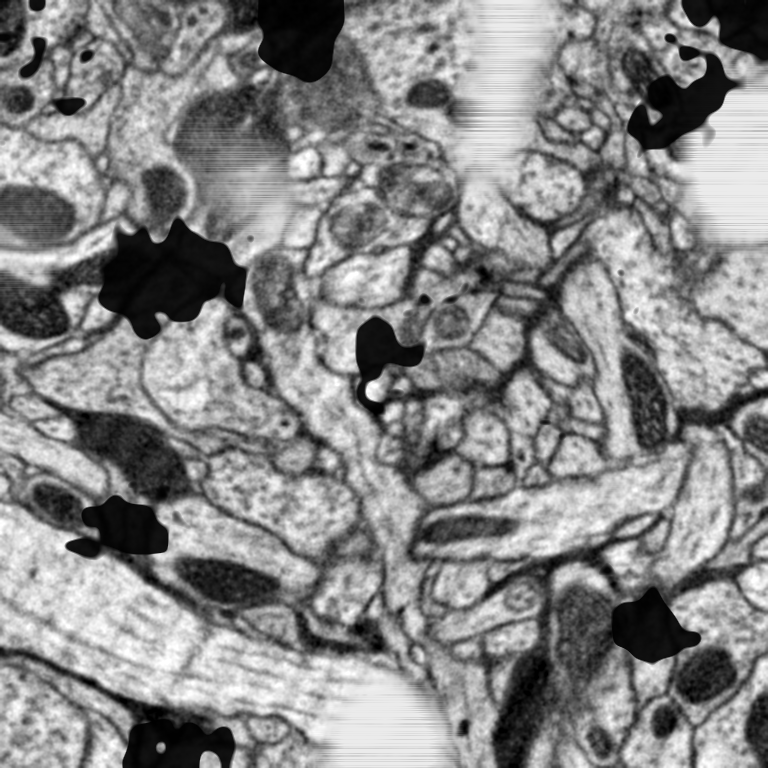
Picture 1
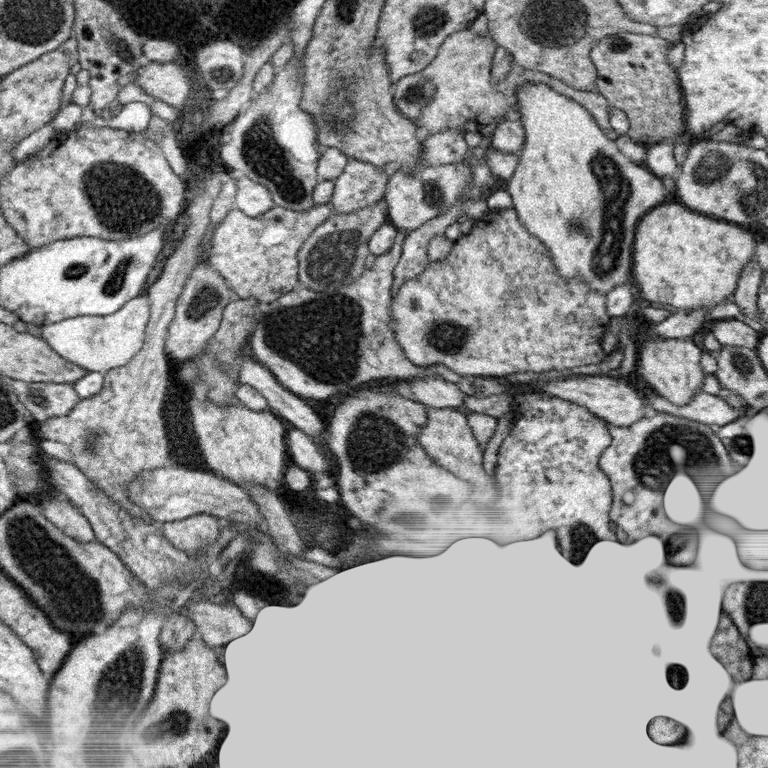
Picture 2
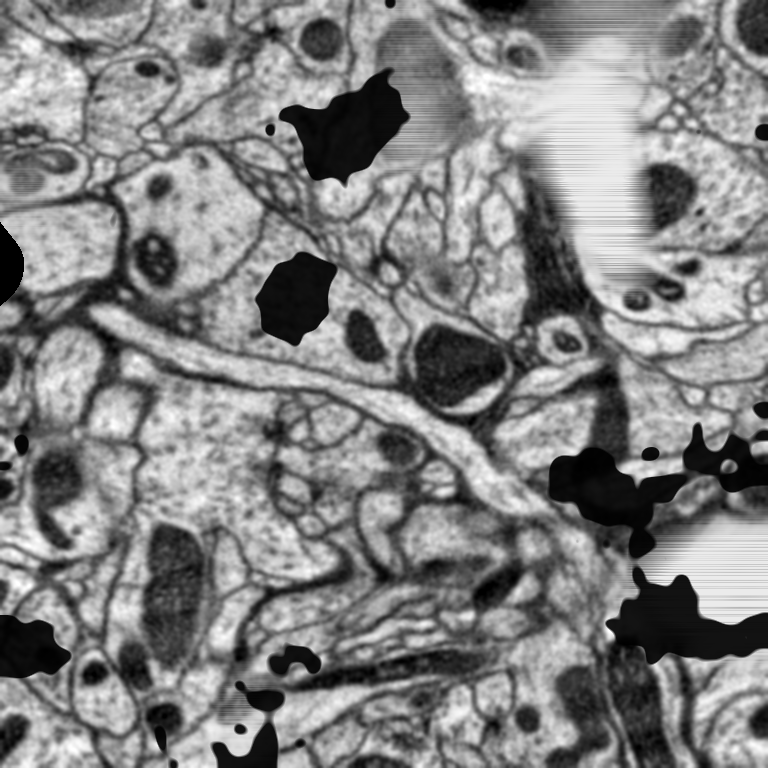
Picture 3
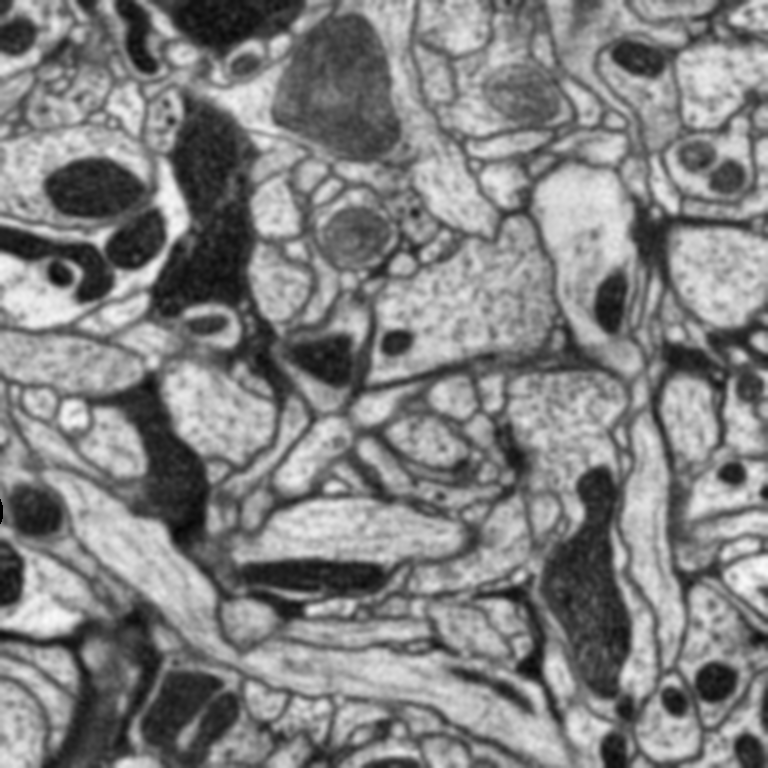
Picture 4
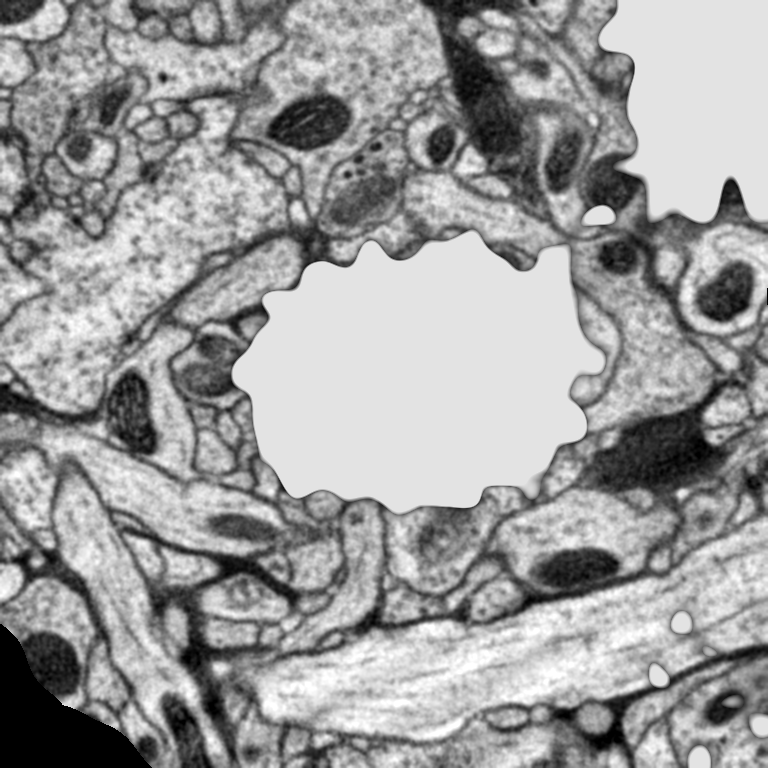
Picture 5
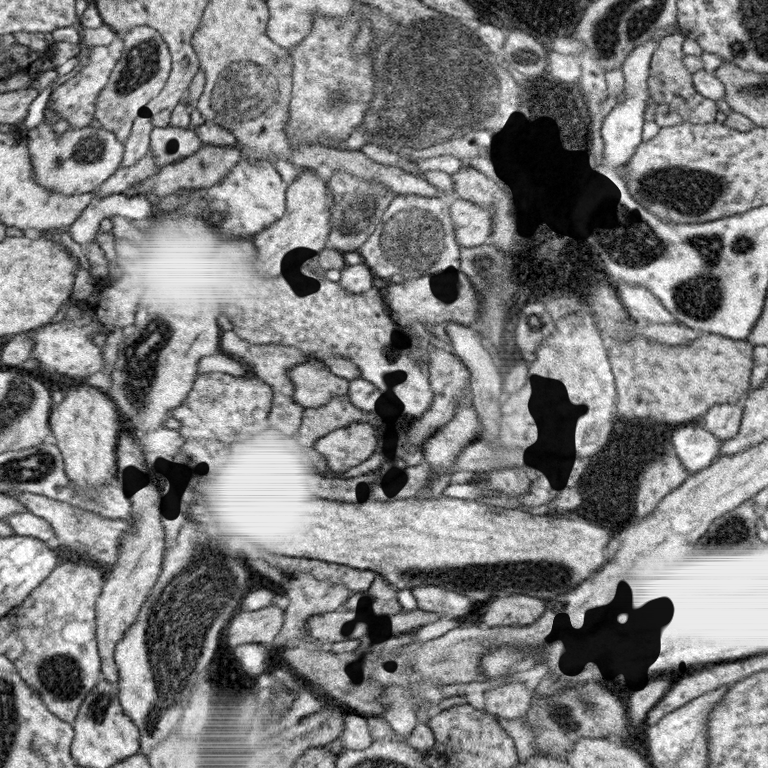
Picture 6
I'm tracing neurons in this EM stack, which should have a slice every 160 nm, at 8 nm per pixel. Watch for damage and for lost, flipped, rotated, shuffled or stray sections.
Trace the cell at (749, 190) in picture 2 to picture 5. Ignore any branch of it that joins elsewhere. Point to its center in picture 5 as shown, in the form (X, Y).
(89, 156)

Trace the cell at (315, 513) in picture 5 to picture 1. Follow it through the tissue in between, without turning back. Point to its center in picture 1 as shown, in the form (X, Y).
(449, 480)

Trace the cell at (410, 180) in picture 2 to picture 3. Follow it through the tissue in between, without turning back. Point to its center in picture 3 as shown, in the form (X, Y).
(391, 193)

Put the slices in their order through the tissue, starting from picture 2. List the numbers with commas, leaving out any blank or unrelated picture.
2, 3, 4, 6, 1, 5

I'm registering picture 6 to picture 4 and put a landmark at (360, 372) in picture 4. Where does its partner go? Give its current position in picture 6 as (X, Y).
(417, 376)

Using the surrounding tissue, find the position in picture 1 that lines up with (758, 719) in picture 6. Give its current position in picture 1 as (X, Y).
(15, 720)

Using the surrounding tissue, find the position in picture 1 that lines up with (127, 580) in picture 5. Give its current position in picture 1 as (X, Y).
(643, 583)

